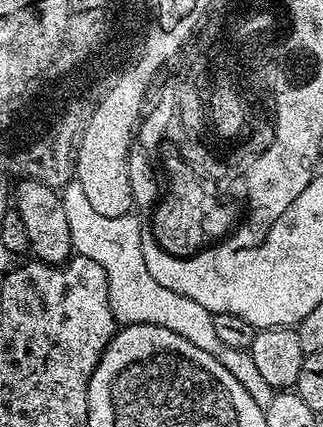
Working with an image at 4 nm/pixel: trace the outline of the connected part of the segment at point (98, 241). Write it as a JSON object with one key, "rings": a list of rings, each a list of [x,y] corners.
{"rings":[[[65,184],[60,191],[62,209],[66,209],[66,221],[70,225],[73,252],[82,257],[90,257],[90,261],[98,261],[102,269],[106,269],[106,281],[110,285],[110,309],[114,313],[117,324],[149,323],[170,329],[170,333],[178,333],[178,337],[186,337],[190,345],[198,345],[198,349],[206,349],[213,355],[237,381],[242,381],[246,393],[254,397],[259,407],[269,407],[274,398],[274,388],[266,385],[260,370],[254,366],[251,350],[234,349],[218,337],[214,329],[213,315],[198,301],[190,301],[190,297],[182,297],[182,293],[174,293],[174,289],[166,289],[166,285],[158,285],[154,277],[150,277],[150,269],[146,269],[146,257],[142,257],[142,233],[145,228],[140,224],[139,214],[122,217],[102,217],[86,201],[86,194],[80,186],[69,187]]]}

